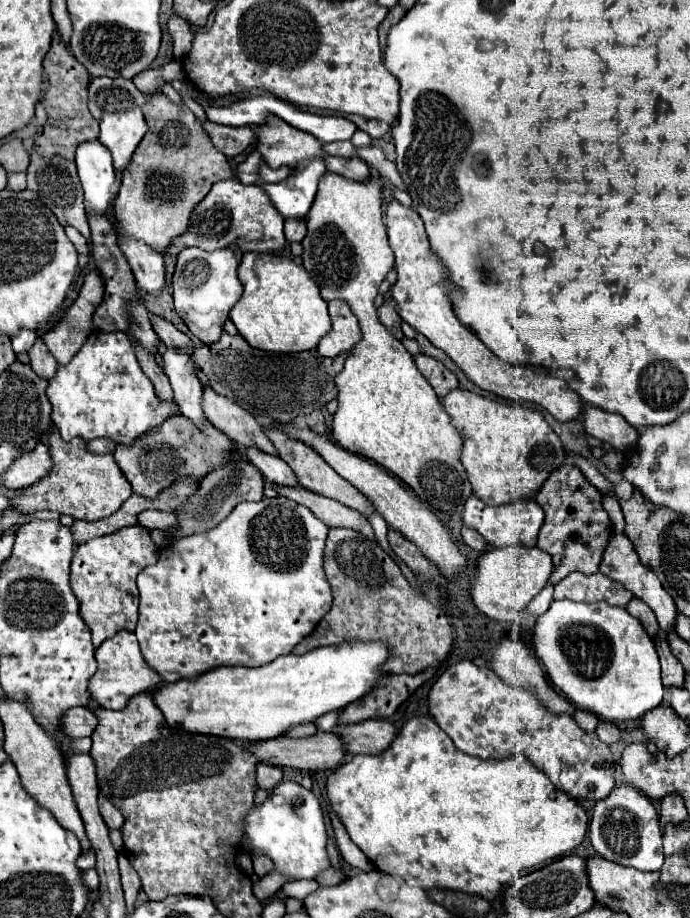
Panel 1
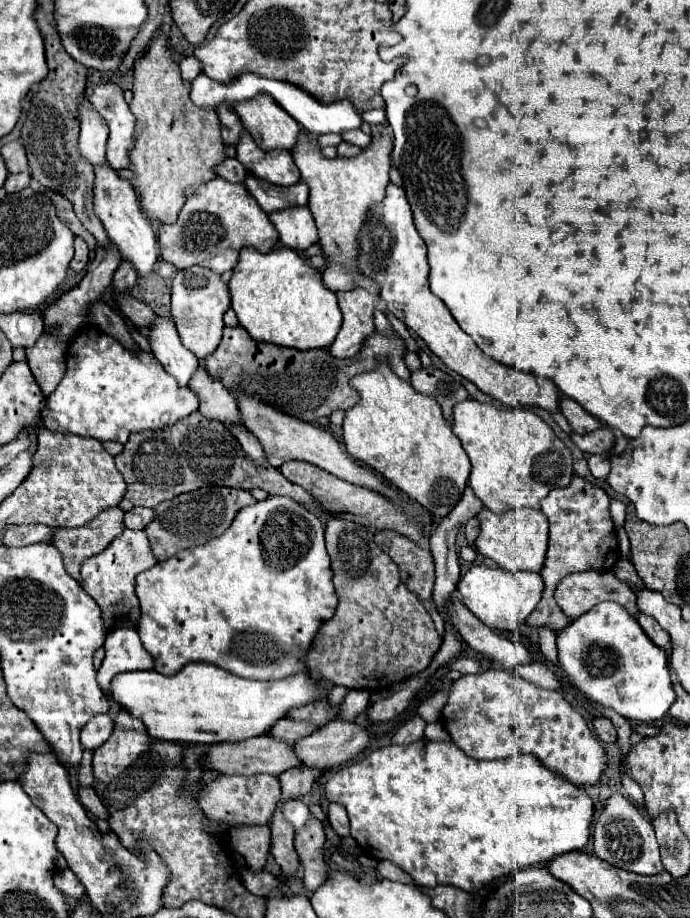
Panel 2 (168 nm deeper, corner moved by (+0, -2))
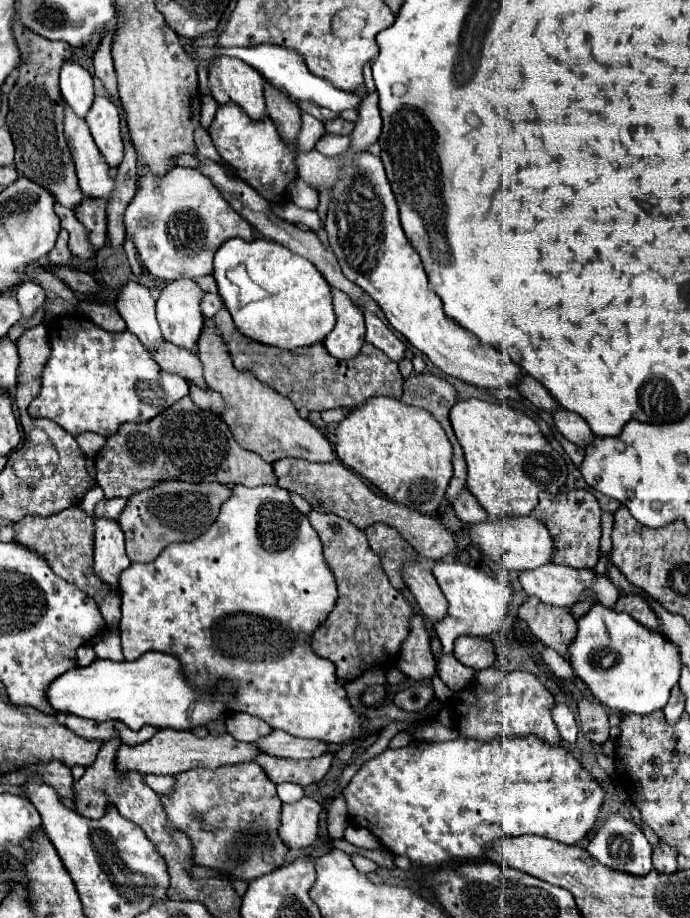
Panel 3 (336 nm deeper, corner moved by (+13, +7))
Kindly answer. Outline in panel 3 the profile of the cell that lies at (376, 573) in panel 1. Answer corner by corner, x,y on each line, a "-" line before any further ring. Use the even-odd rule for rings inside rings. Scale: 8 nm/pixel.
316,510
308,518
322,540
324,560
338,584
336,606
312,636
314,654
330,660
336,666
336,676
344,682
356,680
372,668
392,668
410,634
410,620
414,616
410,600
388,582
378,554
368,546
360,528
336,514

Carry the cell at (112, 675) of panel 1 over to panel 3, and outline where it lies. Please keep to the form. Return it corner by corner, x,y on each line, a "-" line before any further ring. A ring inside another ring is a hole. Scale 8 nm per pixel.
106,628
102,632
102,636
98,638
98,642
94,644
94,652
96,652
96,658
108,658
108,660
118,660
118,662
124,660
118,628
114,628
114,630

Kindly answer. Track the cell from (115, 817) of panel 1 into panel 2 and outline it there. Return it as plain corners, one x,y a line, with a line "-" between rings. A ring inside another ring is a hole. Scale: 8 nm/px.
77,787
77,799
79,799
79,803
91,813
91,815
95,815
97,819
107,819
107,809
103,807
103,803
99,801
99,797
95,795
95,791
93,791
93,787

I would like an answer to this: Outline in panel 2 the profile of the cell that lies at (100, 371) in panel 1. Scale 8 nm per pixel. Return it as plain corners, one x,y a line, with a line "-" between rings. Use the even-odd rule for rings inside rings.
81,327
77,335
71,339
67,349
67,371
61,383
57,385
55,393
49,395
43,411
41,421
49,431
59,433
75,433
81,437
93,437
97,441
117,441
127,443
131,433
145,431
145,429
163,429
177,423
181,417
191,415
197,411
199,399
197,393
189,387
179,387
177,381
157,363
151,353
137,351
137,355
125,349
117,339
97,333
95,327

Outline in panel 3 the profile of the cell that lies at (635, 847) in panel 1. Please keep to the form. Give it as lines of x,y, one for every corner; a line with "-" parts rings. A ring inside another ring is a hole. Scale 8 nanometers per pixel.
608,814
604,818
602,826
594,832
586,850
600,864
610,866
614,870
630,872
636,876
644,876
644,874
648,874
648,870
652,870
652,846
650,846
650,842
646,840
642,830
632,820
626,820
620,814

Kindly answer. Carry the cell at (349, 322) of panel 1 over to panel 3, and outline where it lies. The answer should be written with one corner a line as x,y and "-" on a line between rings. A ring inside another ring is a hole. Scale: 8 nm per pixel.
332,288
336,326
324,338
326,350
336,358
354,358
364,344
364,312
346,292

